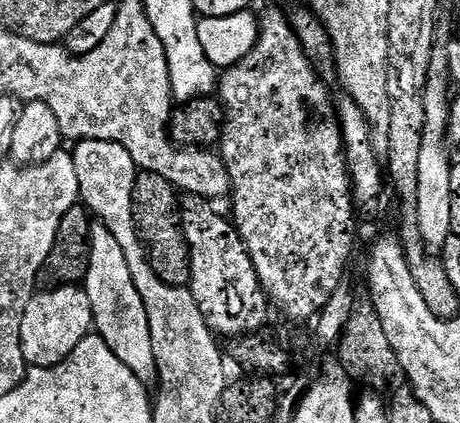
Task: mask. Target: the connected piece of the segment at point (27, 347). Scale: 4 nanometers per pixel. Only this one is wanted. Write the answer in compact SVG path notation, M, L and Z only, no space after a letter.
M82 286L59 287L55 291L39 291L29 301L25 309L25 317L21 317L21 349L25 361L31 367L56 367L63 363L81 345L86 335L92 334L91 306L86 290Z

